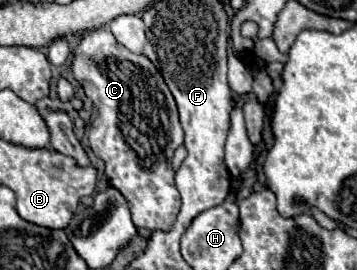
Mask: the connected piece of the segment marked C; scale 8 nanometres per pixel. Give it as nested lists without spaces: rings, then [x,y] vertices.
[[[93,29],[83,35],[83,39],[77,45],[77,51],[73,51],[71,57],[71,71],[79,85],[83,87],[85,95],[99,109],[99,115],[91,121],[89,127],[89,145],[93,153],[105,161],[105,177],[109,185],[119,189],[123,197],[129,201],[133,221],[137,223],[137,227],[145,227],[149,231],[169,229],[181,205],[181,197],[175,187],[175,171],[171,167],[171,159],[173,151],[179,145],[183,145],[183,129],[179,123],[175,99],[169,87],[165,85],[161,73],[145,55],[135,55],[121,43],[117,43],[113,33],[107,29]]]

